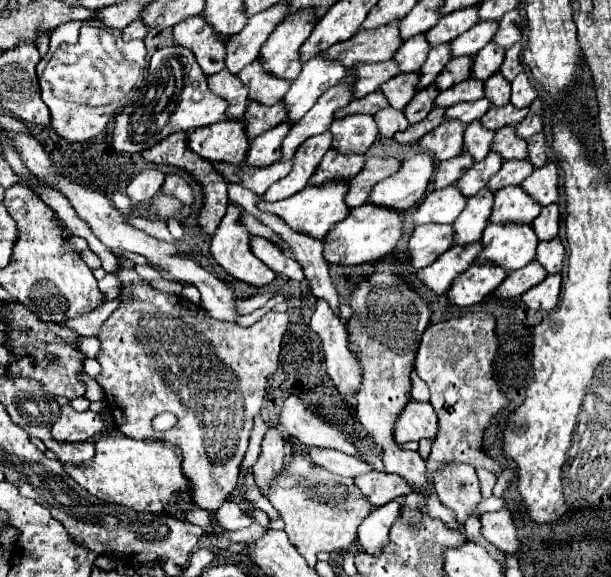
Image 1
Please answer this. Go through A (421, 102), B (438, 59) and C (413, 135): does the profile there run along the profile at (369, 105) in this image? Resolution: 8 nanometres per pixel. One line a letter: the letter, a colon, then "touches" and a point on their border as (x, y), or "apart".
A: apart
B: apart
C: apart

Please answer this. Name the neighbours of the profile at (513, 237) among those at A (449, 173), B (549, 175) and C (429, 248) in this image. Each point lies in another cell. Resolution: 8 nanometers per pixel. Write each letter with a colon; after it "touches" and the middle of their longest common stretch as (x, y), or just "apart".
A: apart
B: apart
C: apart

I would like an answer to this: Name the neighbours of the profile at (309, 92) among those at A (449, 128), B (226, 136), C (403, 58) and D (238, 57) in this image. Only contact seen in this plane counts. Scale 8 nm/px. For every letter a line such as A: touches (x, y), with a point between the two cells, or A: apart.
A: apart
B: apart
C: apart
D: apart

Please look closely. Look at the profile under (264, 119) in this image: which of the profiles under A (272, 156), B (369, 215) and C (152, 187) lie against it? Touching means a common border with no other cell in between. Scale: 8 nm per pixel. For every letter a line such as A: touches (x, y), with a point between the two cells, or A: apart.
A: touches (267, 130)
B: apart
C: apart

